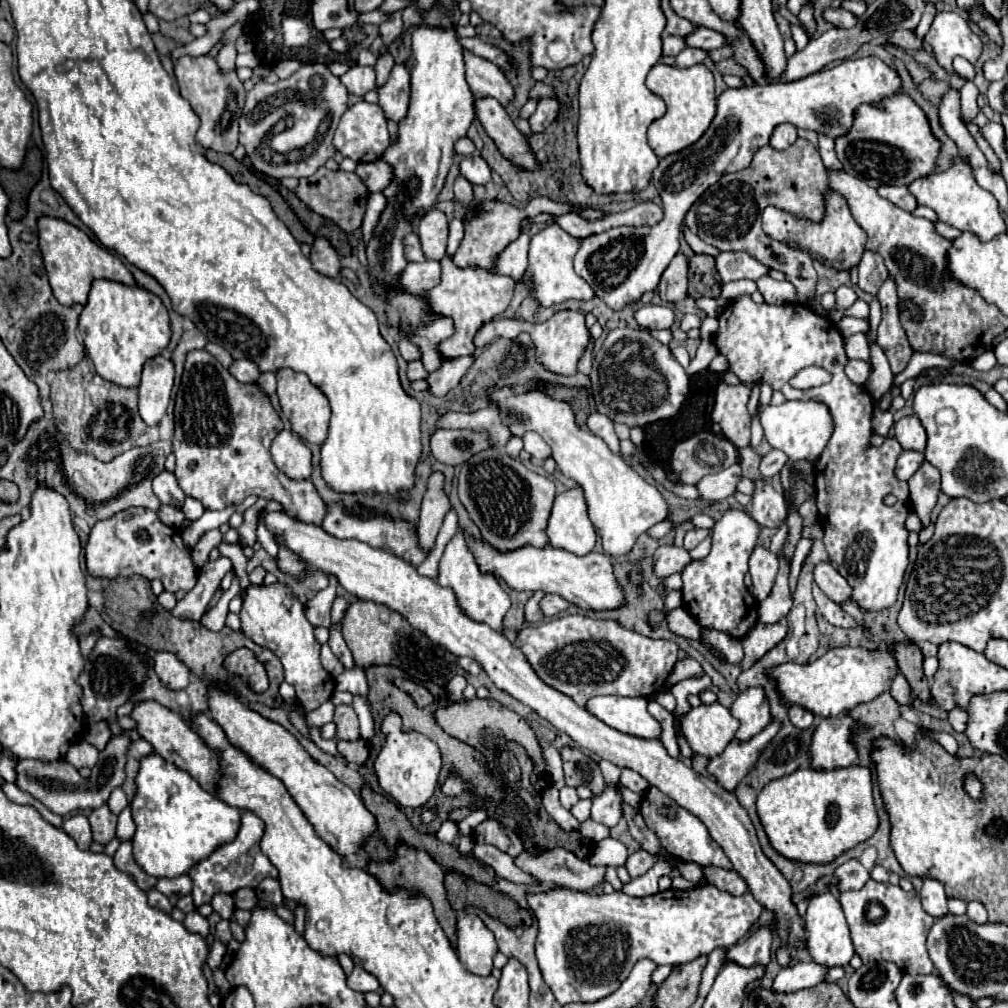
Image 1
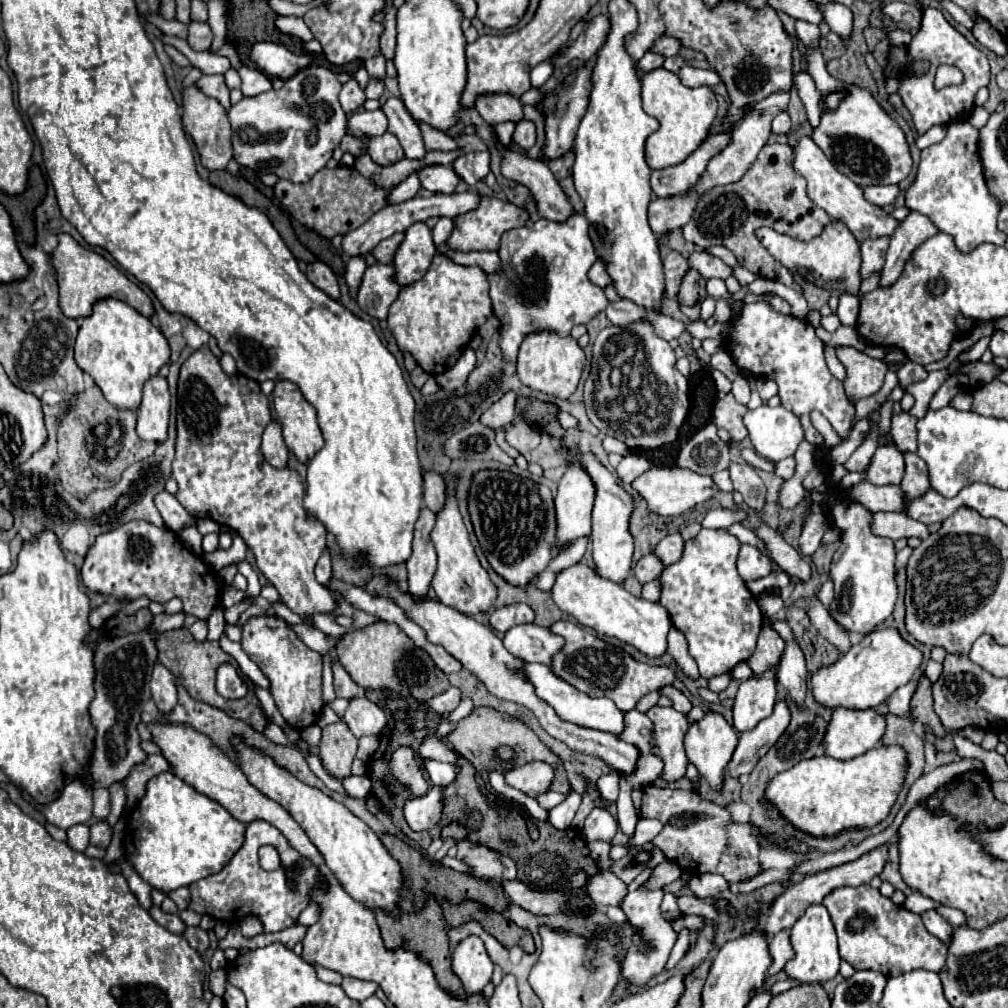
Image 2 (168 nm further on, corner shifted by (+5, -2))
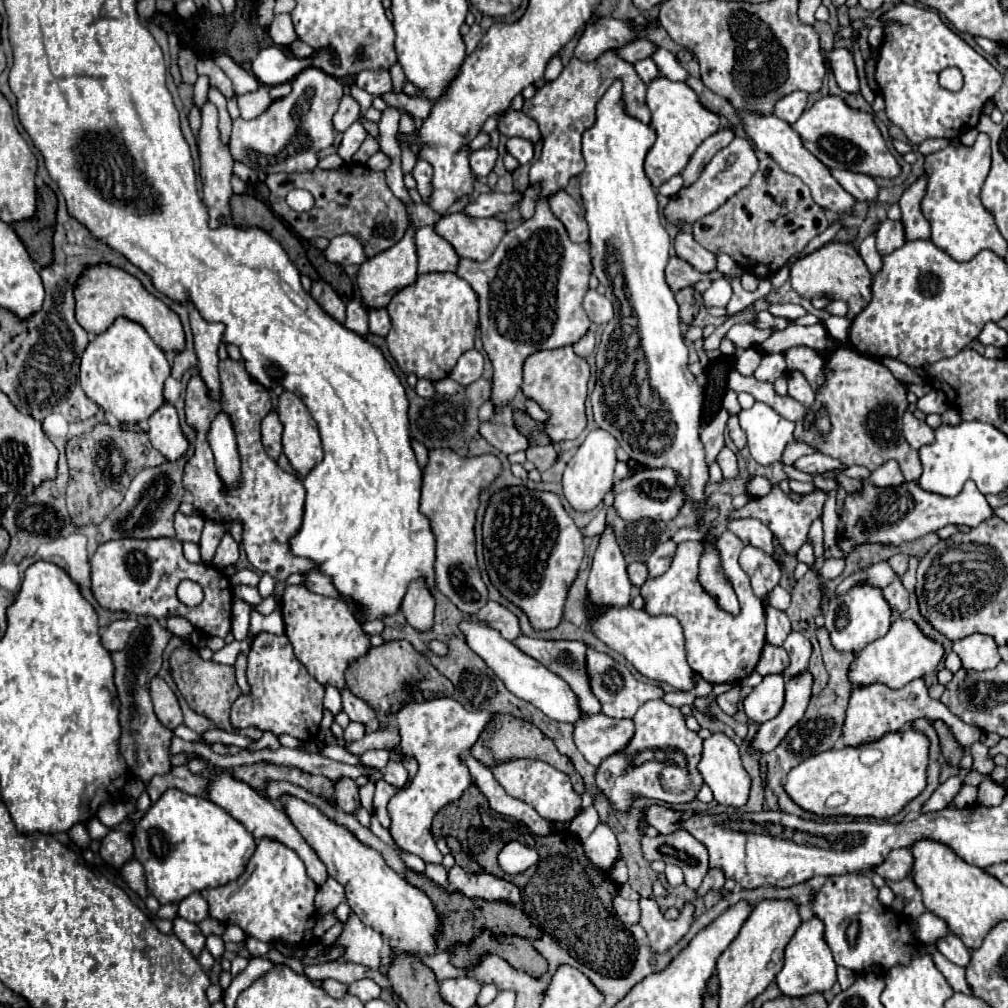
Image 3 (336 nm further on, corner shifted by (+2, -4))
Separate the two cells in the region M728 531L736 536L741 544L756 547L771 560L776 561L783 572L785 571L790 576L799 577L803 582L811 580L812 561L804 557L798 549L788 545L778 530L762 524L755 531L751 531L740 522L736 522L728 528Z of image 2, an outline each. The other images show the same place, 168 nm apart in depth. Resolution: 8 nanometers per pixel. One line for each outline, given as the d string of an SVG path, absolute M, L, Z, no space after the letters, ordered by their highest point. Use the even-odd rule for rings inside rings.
M736 522L736 524L730 526L728 531L736 536L738 540L741 541L741 544L756 547L756 549L760 550L764 555L769 556L764 540L760 539L760 537L756 535L755 531L748 530L746 527L741 525L740 522Z
M762 524L756 528L755 533L760 539L764 540L769 558L776 561L783 572L785 571L790 576L799 577L803 582L811 580L812 561L804 557L798 549L788 545L781 534L778 533L778 530Z

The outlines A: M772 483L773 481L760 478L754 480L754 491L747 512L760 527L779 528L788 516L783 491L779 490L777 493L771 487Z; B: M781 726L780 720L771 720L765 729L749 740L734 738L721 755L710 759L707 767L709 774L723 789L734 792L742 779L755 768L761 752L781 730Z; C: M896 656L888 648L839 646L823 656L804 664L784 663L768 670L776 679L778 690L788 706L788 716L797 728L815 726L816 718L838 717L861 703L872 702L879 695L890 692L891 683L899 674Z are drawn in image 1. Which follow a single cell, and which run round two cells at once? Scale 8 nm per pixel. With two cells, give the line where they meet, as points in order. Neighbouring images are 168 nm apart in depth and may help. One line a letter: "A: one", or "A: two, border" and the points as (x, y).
A: one
B: one
C: two, border (788, 706), (793, 703), (799, 703), (816, 717)

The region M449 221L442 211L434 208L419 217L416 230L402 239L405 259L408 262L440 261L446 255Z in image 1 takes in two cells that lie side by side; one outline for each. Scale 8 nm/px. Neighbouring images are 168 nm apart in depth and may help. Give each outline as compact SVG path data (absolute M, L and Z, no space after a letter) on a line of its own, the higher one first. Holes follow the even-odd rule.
M434 208L419 217L415 232L426 260L440 261L446 255L449 221L442 211Z
M417 232L407 233L402 239L402 246L404 246L405 259L408 262L426 261Z

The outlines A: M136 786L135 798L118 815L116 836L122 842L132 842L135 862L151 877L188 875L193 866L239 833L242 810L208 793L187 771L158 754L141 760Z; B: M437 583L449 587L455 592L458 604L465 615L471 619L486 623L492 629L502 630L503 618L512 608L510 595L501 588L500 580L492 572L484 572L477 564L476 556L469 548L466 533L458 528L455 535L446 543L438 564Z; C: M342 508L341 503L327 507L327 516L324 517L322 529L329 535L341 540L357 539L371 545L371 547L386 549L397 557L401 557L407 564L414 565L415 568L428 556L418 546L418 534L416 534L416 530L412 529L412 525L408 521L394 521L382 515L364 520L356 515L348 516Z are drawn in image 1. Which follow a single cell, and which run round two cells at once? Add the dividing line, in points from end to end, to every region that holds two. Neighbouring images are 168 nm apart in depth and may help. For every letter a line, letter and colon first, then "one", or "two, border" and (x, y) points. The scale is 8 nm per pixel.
A: two, border (130, 806), (131, 817), (135, 826), (131, 838), (132, 841)
B: one
C: one

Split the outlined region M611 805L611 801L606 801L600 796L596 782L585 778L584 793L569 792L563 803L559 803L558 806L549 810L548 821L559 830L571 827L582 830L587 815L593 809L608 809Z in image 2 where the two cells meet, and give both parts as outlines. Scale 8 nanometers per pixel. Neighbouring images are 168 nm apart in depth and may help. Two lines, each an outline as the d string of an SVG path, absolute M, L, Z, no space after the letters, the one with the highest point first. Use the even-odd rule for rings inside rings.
M585 778L585 791L581 794L581 804L578 812L574 816L572 827L582 830L587 815L595 808L609 808L611 801L606 801L600 796L600 791L596 782Z
M573 791L566 795L563 803L549 810L548 821L556 829L564 830L572 827L573 819L581 804L581 794Z

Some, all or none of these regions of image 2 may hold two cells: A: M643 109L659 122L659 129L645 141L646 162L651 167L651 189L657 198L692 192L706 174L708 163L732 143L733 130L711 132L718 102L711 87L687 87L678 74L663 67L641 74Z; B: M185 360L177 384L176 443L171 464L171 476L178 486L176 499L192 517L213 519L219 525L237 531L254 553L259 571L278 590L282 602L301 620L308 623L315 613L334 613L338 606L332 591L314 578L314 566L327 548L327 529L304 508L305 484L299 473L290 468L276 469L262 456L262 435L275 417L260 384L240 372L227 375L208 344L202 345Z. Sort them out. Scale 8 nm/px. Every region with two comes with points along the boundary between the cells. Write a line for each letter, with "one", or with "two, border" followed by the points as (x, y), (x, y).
A: two, border (710, 131), (699, 145), (680, 162), (651, 170)
B: one

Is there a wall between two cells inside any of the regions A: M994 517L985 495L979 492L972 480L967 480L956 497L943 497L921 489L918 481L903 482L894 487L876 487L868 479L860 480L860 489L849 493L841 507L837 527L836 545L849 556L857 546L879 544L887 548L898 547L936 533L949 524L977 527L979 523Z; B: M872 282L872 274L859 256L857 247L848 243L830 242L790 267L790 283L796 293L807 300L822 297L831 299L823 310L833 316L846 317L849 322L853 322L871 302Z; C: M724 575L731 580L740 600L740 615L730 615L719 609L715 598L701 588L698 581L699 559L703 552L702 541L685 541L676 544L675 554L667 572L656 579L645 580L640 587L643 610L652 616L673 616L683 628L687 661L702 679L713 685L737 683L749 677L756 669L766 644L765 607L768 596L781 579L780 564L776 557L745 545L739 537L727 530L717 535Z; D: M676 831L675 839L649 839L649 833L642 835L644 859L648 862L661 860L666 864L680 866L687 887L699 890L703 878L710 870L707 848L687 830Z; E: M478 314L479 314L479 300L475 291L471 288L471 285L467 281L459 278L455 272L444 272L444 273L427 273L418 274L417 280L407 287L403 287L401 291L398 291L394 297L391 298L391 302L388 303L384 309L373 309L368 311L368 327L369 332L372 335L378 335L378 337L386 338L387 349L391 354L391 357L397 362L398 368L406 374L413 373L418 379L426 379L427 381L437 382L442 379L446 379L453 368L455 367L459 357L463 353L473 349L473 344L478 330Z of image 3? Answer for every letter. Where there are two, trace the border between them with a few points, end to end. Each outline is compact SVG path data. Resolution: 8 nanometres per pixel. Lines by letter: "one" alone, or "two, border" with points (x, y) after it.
A: one
B: two, border (831, 300), (841, 299), (846, 304), (846, 316)
C: two, border (745, 545), (740, 550), (738, 563), (748, 576), (755, 596), (765, 606)
D: one
E: two, border (386, 308), (386, 313), (391, 323), (386, 337)

